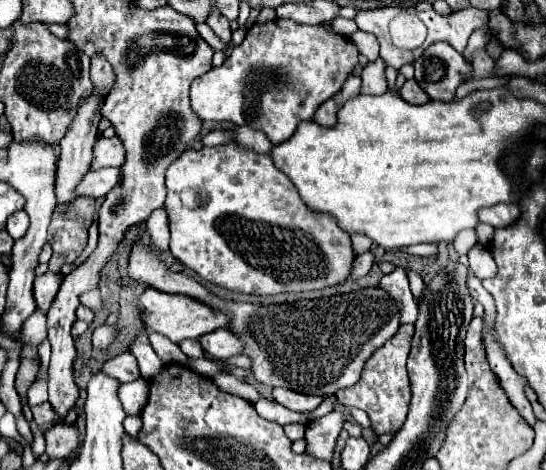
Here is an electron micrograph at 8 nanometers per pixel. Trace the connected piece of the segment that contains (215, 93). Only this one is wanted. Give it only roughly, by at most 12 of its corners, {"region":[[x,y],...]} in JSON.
{"region":[[254,24],[190,86],[202,120],[286,142],[358,64],[348,36]]}

